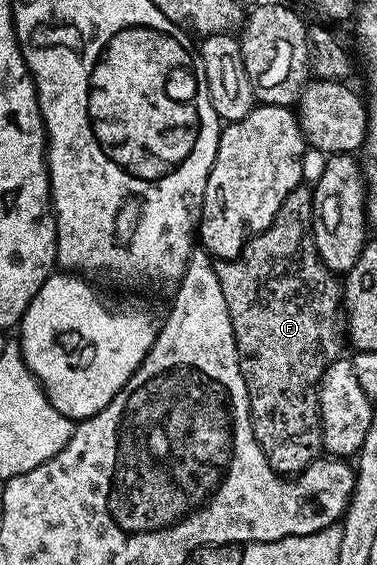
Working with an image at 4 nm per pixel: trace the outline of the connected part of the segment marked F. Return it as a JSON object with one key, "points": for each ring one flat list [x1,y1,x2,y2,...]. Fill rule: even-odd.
{"points":[[301,186,290,190,286,194,286,202,278,206,278,214,274,214,274,222,262,234,248,241,248,245,240,251,232,260,221,260,216,264,218,282,222,286,222,295,226,298,226,310,230,310,230,322,236,339,236,349,240,355,240,369,246,382,248,401,250,402,250,414,252,415,252,429,256,435,256,441,260,449,266,454,270,466,282,476,295,476,302,472,310,462,317,459,322,452,322,430,320,429,320,379,322,374,336,361,341,359,340,347,346,344,342,335,342,280,335,272,328,271,328,267,320,260,320,255,314,242,314,202,312,201,312,188]]}

